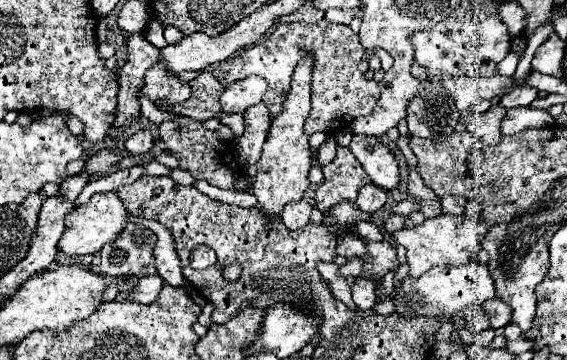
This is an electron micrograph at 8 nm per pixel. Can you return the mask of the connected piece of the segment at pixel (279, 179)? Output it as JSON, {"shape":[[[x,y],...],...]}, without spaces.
{"shape":[[[303,56],[293,72],[291,90],[287,94],[281,114],[271,118],[271,128],[263,144],[263,154],[255,164],[259,170],[251,186],[251,192],[259,200],[257,208],[267,212],[269,216],[279,216],[285,204],[301,200],[305,190],[309,188],[307,174],[311,168],[311,150],[309,150],[309,136],[303,132],[303,124],[311,110],[311,74],[313,74],[313,58]]]}

